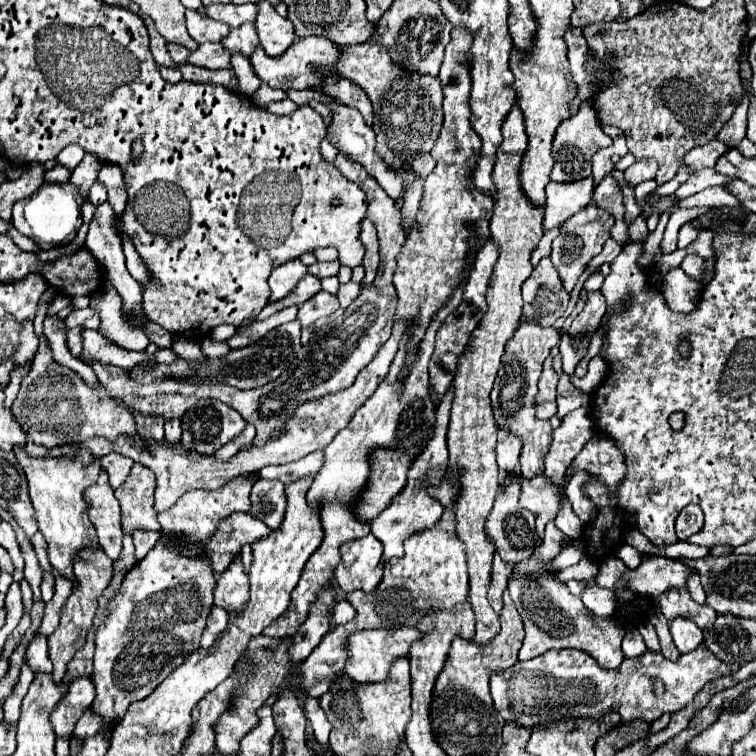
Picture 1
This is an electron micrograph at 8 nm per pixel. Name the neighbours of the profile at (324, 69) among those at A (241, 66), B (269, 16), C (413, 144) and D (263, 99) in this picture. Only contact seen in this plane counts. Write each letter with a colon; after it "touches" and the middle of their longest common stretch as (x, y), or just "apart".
A: touches (253, 70)
B: touches (276, 55)
C: touches (337, 62)
D: touches (273, 87)

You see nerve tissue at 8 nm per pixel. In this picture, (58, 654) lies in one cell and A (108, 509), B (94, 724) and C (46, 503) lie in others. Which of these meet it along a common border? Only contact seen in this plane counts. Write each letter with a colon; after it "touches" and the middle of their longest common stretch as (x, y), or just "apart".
A: touches (106, 553)
B: apart
C: touches (74, 556)

